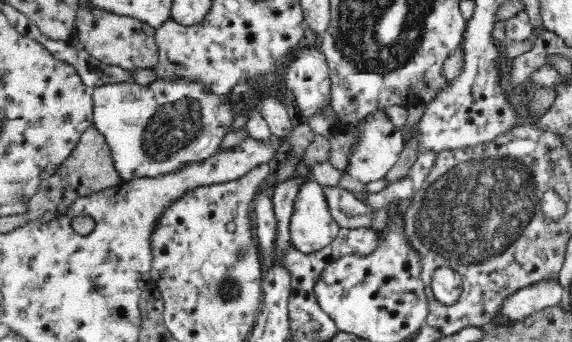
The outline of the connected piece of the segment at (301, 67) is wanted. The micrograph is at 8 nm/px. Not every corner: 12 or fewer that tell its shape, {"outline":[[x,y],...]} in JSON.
{"outline":[[301,51],[285,69],[300,112],[330,100],[326,56]]}

